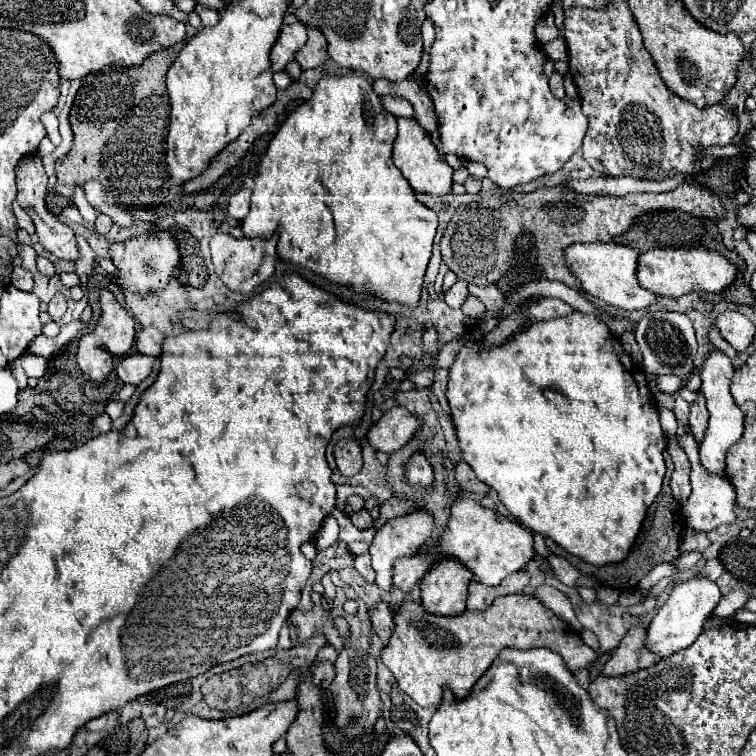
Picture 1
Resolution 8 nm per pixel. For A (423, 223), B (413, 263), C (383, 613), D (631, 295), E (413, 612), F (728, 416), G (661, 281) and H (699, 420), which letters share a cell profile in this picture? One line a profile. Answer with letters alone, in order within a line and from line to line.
A B
C
D
E
F
G
H

